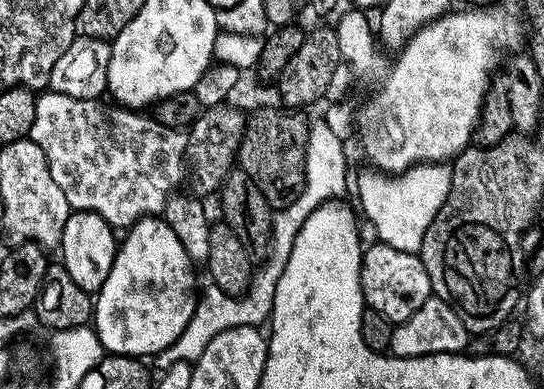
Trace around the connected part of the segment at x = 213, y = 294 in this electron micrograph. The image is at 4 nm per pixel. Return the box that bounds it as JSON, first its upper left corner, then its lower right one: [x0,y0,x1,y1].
[156,120,346,371]

